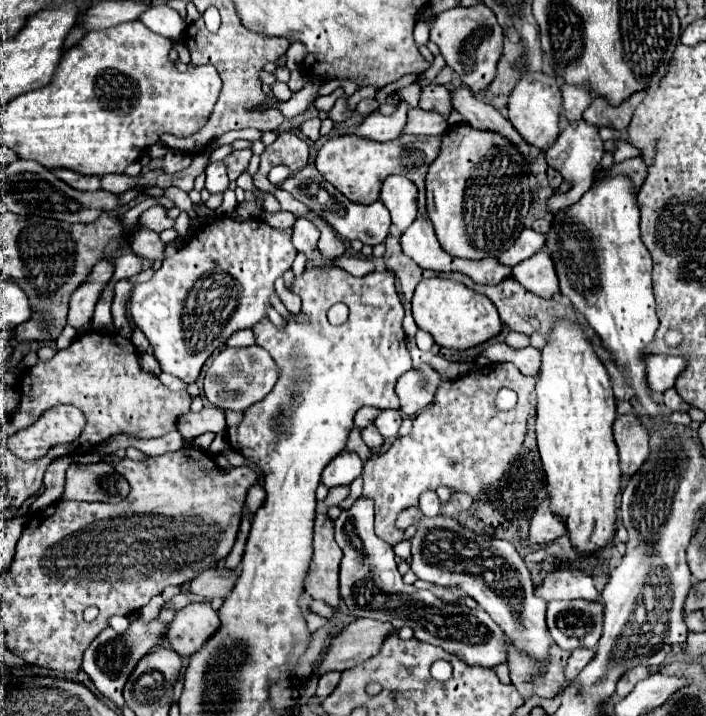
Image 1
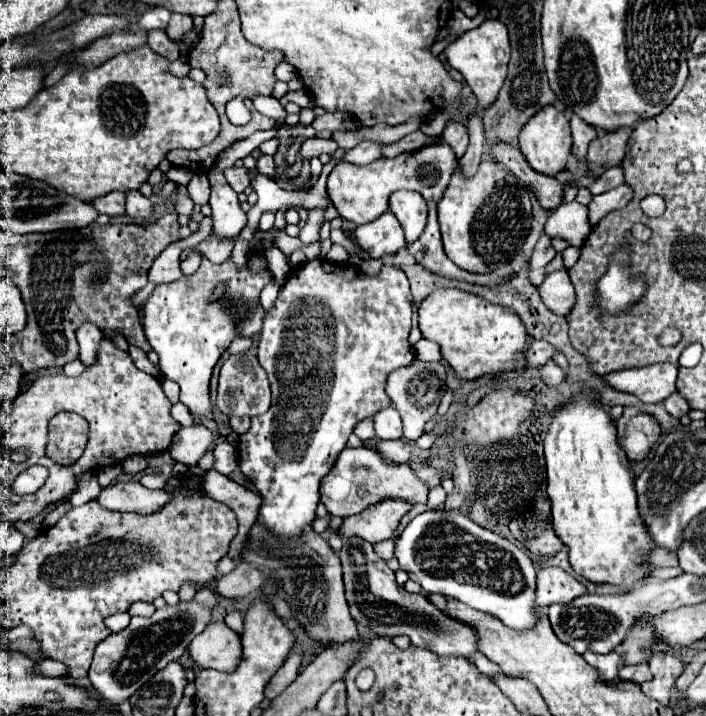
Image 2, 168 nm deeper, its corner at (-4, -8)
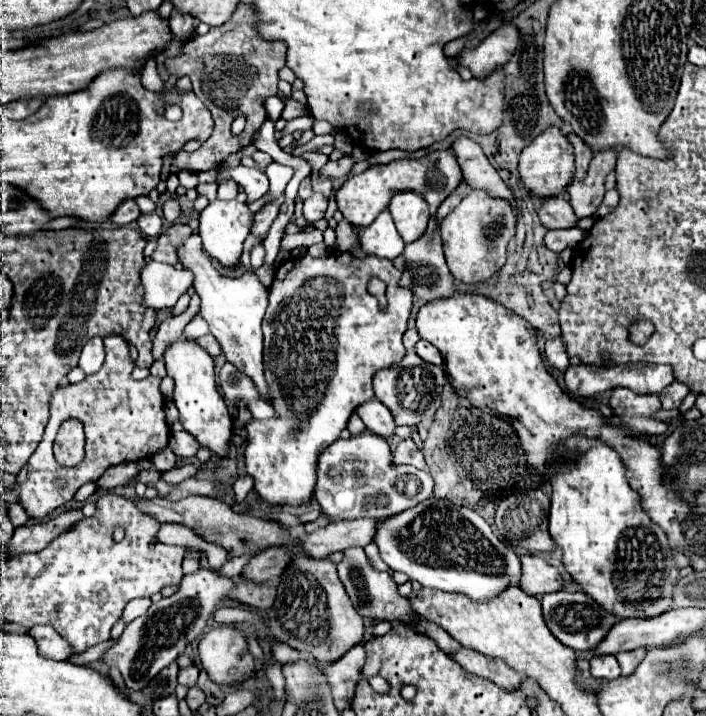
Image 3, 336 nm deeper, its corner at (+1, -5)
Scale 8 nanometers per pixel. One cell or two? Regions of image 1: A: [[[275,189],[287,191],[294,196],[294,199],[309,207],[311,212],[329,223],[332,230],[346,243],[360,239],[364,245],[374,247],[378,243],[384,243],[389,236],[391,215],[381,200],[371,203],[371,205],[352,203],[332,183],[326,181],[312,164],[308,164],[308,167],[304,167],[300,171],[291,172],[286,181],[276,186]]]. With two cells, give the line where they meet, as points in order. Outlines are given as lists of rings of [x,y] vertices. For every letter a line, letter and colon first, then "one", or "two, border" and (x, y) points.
A: one

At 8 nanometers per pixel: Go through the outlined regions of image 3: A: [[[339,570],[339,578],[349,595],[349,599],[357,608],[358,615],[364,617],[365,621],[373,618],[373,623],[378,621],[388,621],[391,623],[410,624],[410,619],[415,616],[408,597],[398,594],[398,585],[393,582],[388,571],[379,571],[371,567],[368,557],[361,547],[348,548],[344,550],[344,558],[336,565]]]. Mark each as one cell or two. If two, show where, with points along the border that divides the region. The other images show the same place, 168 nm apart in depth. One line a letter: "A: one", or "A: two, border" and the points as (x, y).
A: one

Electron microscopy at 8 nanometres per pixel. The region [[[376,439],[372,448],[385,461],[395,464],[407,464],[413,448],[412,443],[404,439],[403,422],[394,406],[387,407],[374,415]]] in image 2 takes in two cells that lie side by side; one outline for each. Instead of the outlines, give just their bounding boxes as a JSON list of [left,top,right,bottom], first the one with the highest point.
[[374,406,403,440],[372,439,413,464]]

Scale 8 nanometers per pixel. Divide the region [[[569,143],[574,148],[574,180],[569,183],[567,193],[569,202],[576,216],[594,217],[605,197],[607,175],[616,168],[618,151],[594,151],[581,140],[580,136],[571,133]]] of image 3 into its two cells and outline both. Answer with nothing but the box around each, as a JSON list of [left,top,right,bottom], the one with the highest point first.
[[568,134,594,180],[566,150,617,218]]

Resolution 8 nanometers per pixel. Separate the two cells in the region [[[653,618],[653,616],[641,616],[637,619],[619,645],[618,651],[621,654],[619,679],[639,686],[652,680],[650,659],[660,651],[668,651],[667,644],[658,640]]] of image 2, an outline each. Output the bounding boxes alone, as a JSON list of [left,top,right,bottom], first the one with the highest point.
[[618,616,668,666],[619,663,652,686]]

